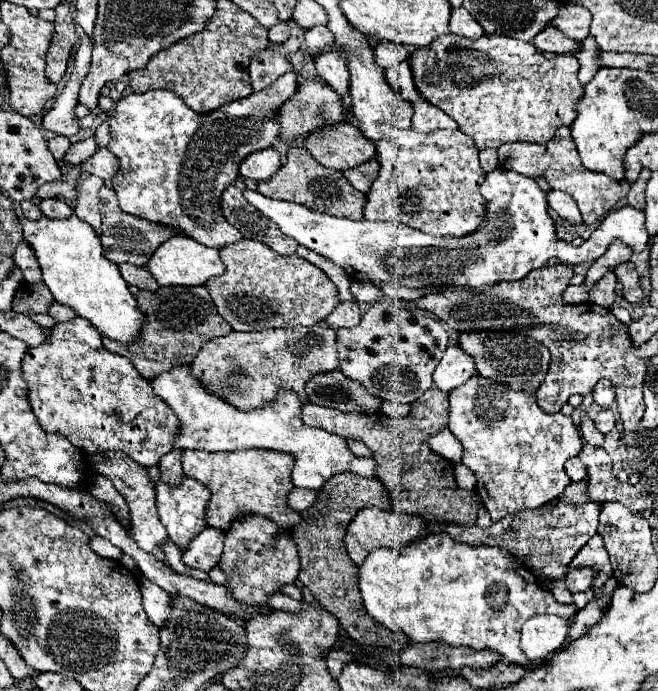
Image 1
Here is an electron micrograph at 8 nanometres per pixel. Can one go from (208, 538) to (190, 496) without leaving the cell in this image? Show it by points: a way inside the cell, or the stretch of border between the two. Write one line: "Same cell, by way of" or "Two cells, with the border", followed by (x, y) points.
Two cells, with the border (183, 551), (186, 550), (188, 544), (192, 541), (192, 538), (195, 538), (198, 532), (202, 532), (202, 530), (204, 530), (205, 527), (207, 527)

